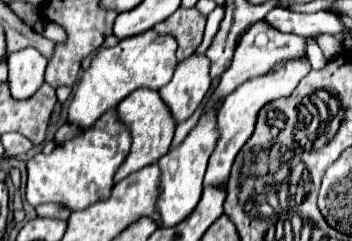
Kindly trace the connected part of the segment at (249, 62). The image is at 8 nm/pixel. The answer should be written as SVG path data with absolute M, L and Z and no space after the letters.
M263 20L257 22L257 24L253 24L243 34L243 38L241 38L241 42L239 42L239 46L235 50L233 62L227 68L227 72L223 72L221 82L215 88L209 106L213 106L213 104L219 106L223 102L223 98L229 92L233 92L237 86L241 86L245 80L255 78L255 76L263 76L263 74L271 72L279 62L293 60L293 58L301 58L301 56L305 56L305 52L307 52L307 38L303 38L303 36L283 36L281 32L275 32L275 28L263 28Z

